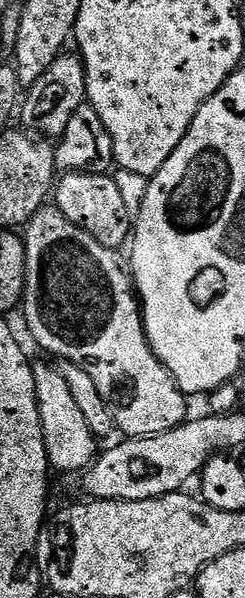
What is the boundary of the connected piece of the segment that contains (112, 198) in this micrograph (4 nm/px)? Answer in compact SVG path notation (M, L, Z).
M69 171L59 176L54 187L54 199L55 195L56 210L61 211L74 225L78 225L78 229L94 237L94 241L102 241L102 245L117 249L129 242L130 213L111 174L91 175L85 171Z

